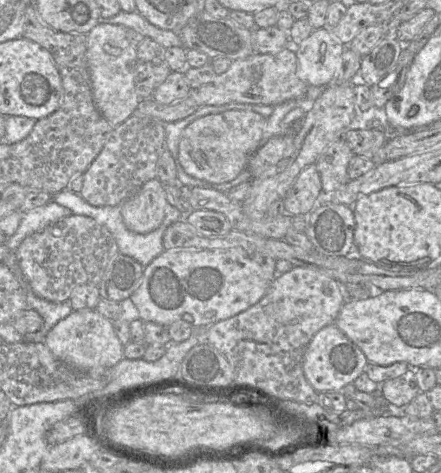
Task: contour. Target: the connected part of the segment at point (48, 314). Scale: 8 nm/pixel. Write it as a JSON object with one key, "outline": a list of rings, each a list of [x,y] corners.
{"outline":[[[27,290],[27,304],[29,309],[37,311],[42,317],[43,324],[41,328],[31,334],[25,334],[24,341],[21,342],[44,342],[44,338],[48,331],[56,325],[56,323],[73,312],[69,301],[52,302],[35,295]]]}

